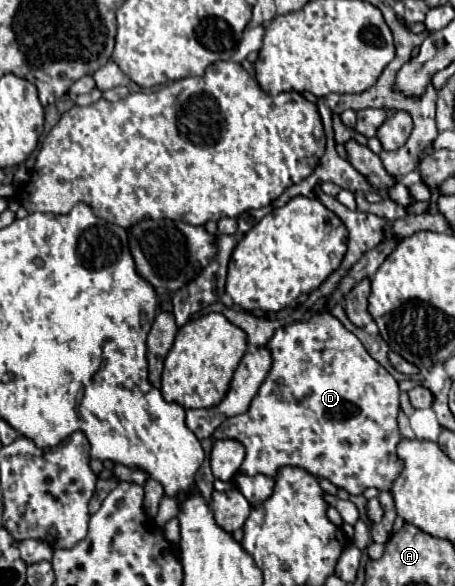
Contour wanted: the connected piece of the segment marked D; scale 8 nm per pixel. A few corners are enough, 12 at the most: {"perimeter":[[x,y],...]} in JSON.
{"perimeter":[[332,314],[280,328],[240,470],[390,490],[398,382]]}

